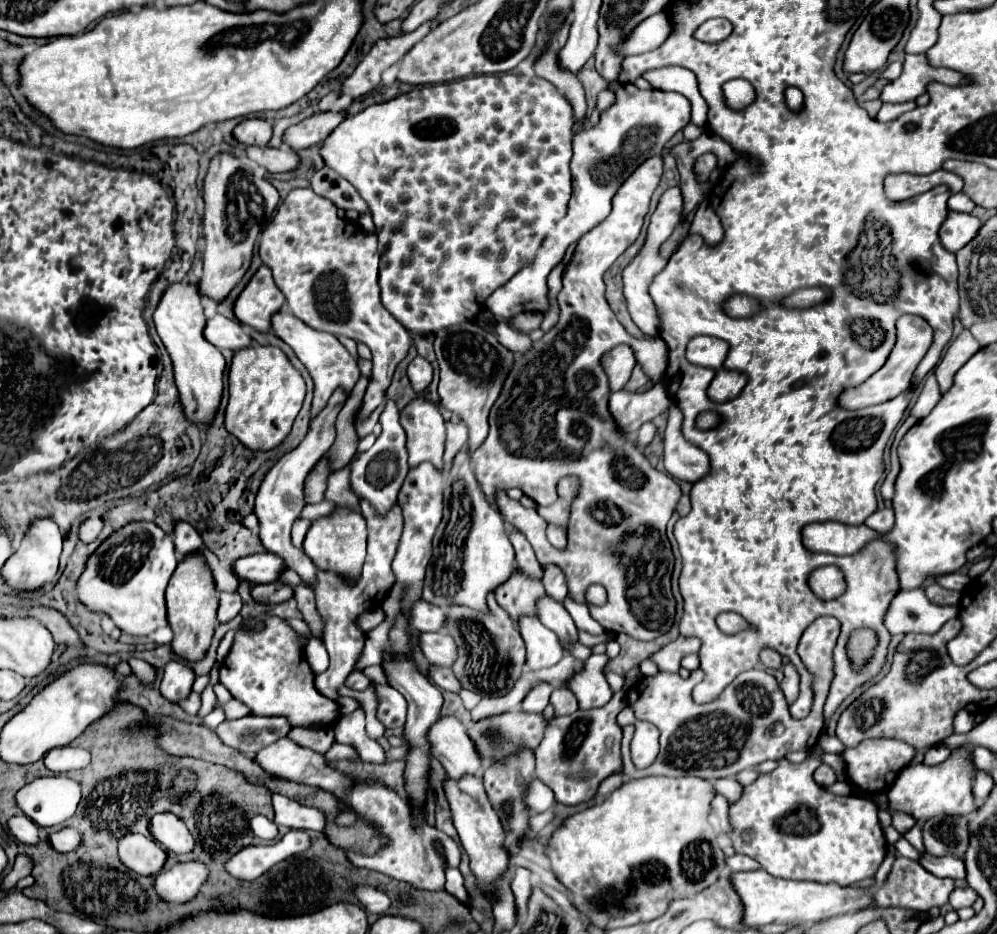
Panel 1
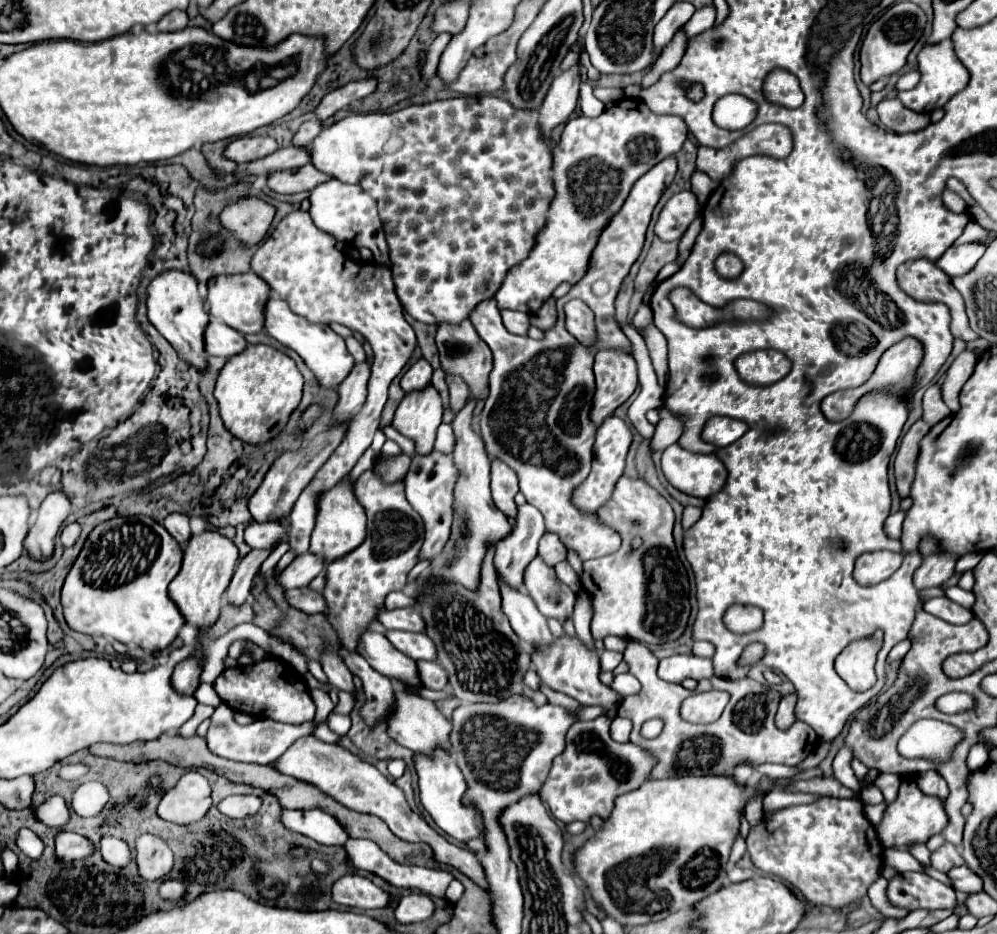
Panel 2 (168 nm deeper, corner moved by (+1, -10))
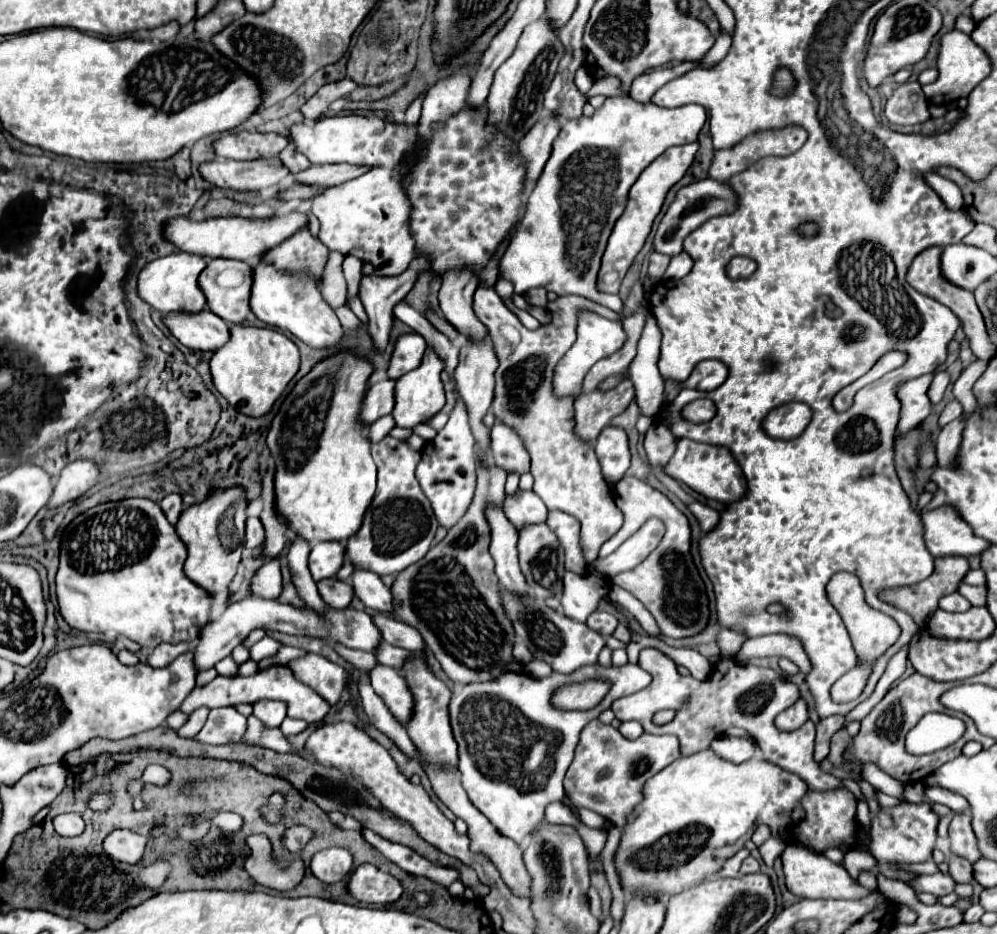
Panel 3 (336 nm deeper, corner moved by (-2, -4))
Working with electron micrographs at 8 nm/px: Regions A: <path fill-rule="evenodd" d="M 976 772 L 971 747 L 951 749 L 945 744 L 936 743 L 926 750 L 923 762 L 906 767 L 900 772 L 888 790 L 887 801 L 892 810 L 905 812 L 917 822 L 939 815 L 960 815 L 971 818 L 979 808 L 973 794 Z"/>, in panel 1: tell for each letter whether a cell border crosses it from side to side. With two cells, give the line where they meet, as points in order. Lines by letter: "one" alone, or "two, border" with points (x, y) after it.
A: two, border (951, 749), (947, 758), (940, 763), (933, 765), (922, 763)

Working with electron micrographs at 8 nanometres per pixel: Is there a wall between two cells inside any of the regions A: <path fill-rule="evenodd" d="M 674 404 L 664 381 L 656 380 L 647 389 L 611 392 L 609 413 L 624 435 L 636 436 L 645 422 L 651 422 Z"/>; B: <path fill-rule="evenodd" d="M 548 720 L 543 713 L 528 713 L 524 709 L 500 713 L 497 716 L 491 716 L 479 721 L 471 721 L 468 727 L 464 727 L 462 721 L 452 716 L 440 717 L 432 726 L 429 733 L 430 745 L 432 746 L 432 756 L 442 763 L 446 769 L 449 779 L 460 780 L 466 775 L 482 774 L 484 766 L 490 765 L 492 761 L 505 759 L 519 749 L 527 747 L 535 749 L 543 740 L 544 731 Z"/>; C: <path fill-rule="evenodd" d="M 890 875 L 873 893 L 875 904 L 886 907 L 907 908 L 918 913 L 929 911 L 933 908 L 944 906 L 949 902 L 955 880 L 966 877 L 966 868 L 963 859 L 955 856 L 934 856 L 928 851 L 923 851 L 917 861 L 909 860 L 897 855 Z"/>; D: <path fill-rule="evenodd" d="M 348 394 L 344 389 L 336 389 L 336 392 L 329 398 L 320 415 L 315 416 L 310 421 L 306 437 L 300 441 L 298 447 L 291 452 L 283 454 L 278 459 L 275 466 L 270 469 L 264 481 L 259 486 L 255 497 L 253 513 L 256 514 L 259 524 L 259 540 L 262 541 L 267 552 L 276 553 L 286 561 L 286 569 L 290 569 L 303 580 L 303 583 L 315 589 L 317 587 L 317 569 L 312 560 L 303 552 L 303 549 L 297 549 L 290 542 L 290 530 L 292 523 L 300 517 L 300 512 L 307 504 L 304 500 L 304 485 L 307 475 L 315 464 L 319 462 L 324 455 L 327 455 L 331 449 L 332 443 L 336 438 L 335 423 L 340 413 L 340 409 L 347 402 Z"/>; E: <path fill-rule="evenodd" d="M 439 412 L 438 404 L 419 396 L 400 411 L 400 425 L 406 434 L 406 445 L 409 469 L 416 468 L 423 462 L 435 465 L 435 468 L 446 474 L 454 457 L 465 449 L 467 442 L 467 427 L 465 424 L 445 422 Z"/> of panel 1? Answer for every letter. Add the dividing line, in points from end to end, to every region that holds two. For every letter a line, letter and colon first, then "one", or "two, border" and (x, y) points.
A: one
B: two, border (467, 727), (467, 734), (475, 745), (475, 749), (484, 765)
C: two, border (917, 860), (927, 871), (940, 877), (949, 876), (954, 880)
D: one
E: two, border (445, 422), (442, 458), (447, 468)

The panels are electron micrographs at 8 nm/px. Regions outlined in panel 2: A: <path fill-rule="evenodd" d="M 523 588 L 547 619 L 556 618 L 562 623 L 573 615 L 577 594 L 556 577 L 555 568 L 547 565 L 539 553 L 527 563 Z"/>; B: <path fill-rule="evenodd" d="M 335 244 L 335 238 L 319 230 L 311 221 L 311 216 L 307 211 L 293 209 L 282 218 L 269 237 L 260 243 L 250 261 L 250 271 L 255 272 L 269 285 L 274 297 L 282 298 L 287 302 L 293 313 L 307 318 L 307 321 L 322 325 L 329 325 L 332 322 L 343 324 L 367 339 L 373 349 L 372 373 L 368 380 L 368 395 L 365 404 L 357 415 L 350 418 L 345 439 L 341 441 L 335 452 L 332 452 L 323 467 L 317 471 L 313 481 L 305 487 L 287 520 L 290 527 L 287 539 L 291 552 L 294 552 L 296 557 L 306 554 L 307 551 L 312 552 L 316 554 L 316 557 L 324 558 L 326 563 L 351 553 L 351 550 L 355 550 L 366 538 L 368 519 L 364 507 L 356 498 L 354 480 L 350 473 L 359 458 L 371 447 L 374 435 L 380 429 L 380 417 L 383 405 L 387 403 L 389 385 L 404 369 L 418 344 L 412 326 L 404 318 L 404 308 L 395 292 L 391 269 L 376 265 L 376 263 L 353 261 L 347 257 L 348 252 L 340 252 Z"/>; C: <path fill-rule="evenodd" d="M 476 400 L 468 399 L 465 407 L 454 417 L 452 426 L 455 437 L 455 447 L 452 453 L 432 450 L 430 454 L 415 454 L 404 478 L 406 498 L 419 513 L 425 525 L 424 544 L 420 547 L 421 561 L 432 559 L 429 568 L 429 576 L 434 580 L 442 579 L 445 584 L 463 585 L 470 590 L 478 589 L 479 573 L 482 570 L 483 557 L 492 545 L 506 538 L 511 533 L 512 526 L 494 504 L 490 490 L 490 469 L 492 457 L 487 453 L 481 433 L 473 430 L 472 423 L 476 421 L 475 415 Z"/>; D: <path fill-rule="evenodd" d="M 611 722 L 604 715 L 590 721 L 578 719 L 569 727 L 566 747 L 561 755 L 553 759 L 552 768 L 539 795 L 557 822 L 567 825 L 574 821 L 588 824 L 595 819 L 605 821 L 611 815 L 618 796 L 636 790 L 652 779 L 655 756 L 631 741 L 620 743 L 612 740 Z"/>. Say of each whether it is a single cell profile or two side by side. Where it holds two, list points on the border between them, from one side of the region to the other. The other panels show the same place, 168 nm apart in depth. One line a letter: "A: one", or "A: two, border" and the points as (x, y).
A: one
B: two, border (349, 475), (345, 475), (316, 498), (315, 523), (309, 537), (308, 550)
C: two, border (452, 453), (459, 475), (453, 490), (451, 531), (442, 549), (432, 559)
D: one

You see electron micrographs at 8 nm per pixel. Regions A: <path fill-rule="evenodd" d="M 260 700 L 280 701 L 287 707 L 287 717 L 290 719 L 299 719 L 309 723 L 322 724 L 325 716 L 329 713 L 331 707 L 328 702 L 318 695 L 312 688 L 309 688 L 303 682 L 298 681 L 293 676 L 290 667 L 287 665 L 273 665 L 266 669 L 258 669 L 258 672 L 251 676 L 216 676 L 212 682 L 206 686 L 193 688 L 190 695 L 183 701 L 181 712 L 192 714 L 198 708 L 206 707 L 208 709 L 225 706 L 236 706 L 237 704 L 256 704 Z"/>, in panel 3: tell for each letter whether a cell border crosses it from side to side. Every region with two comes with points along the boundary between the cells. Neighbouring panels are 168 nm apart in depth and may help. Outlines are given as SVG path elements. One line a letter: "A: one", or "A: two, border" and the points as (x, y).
A: one

